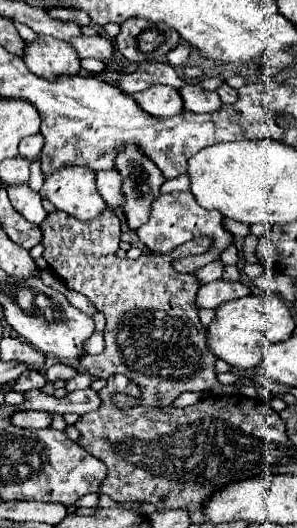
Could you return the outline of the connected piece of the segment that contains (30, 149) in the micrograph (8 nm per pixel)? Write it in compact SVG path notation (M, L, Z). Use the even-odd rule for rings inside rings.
M42 134L26 136L26 138L20 142L20 156L28 158L28 160L36 160L36 158L40 158L42 146L44 146L44 138L42 138Z

